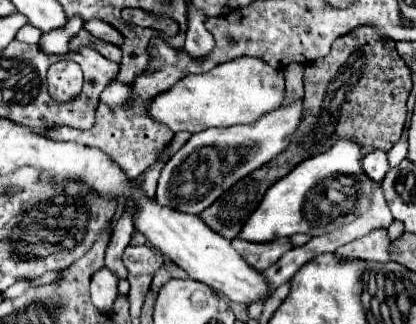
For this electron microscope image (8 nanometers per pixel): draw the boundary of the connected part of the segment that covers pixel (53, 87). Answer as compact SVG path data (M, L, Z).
M60 60L48 70L48 92L54 102L66 104L82 92L82 72L76 62Z

